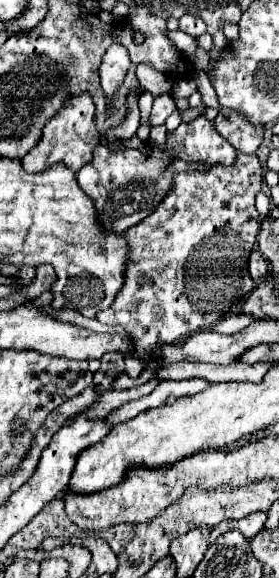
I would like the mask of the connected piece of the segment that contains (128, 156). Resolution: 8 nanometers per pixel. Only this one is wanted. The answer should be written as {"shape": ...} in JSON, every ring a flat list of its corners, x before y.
{"shape":[[198,117,190,123,180,123,178,129,166,137,166,149,144,143,138,149,112,151,108,145,96,145,94,157,78,171,80,187,94,199,98,217,108,231,124,233,148,217,158,203,170,193,174,175,210,169,212,165,232,165,236,161,236,149,220,137,214,123,206,117]]}

